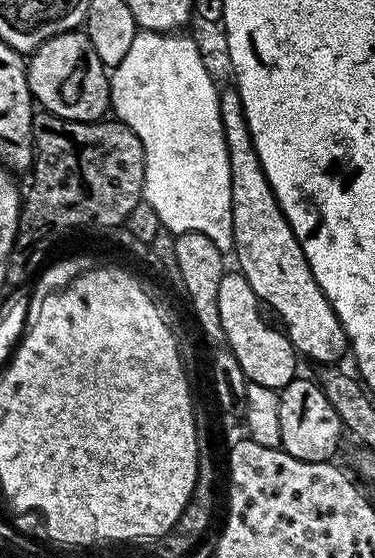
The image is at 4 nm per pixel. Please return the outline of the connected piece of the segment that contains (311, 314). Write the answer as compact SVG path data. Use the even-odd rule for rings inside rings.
M221 88L219 95L222 131L230 155L232 244L240 260L239 272L244 274L250 287L254 287L254 295L284 320L286 336L301 358L321 361L324 367L335 366L339 357L349 352L348 337L334 307L326 299L322 287L318 287L310 263L306 263L306 255L266 179L266 171L252 142L239 89Z

